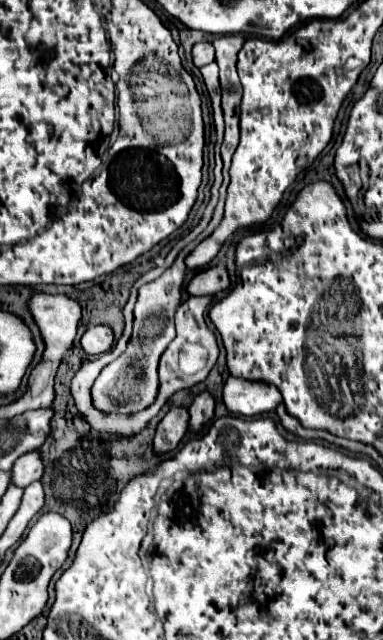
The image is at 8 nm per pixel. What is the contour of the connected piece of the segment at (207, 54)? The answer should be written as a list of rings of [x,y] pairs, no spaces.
[[[208,41],[196,43],[192,47],[192,61],[194,61],[196,67],[204,67],[204,65],[212,63],[214,61],[214,47],[212,47],[212,43],[208,43]]]

